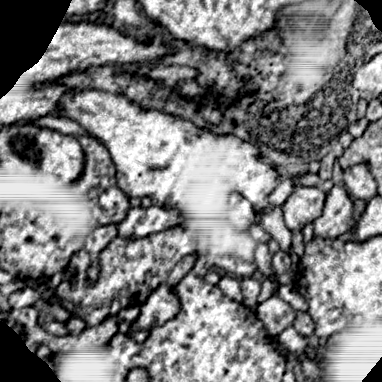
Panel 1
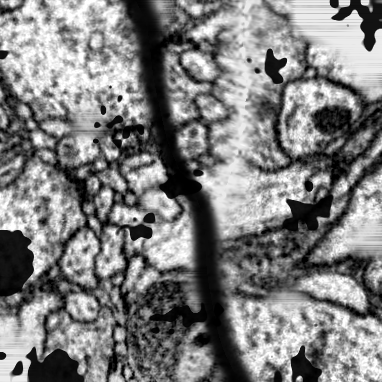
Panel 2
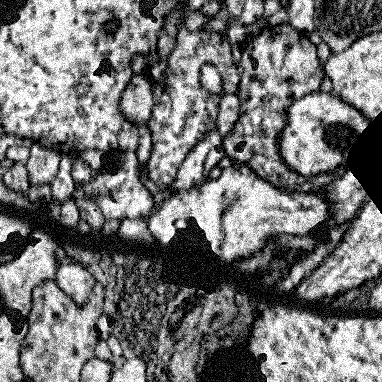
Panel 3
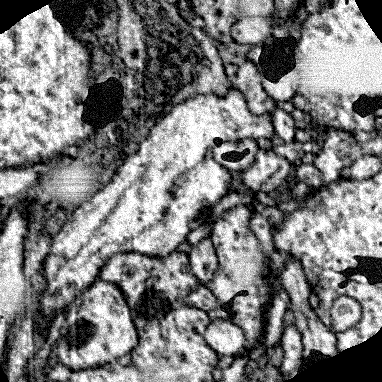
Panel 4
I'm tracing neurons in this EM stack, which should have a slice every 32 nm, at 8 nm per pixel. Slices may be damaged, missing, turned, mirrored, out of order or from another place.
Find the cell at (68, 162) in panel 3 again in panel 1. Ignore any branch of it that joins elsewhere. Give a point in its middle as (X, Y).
(269, 286)

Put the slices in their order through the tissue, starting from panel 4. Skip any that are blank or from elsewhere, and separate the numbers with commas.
4, 2, 1, 3

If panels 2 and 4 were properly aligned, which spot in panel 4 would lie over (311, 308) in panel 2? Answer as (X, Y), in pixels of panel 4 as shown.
(11, 155)

